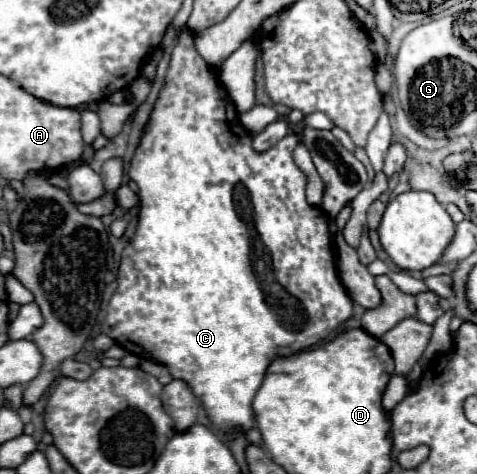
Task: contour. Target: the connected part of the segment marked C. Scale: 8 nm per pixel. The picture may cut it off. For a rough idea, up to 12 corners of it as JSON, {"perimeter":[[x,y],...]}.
{"perimeter":[[188,28],[102,332],[250,430],[352,316],[286,134]]}

